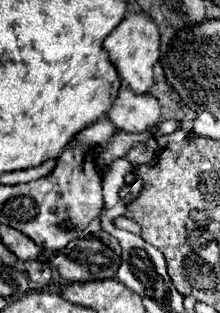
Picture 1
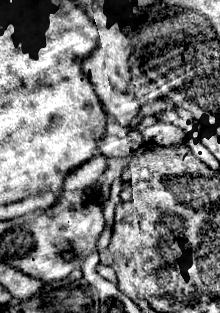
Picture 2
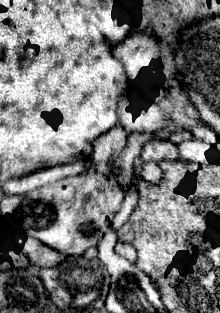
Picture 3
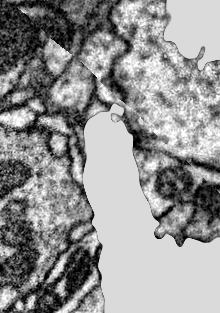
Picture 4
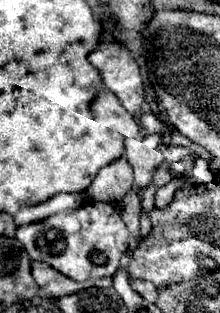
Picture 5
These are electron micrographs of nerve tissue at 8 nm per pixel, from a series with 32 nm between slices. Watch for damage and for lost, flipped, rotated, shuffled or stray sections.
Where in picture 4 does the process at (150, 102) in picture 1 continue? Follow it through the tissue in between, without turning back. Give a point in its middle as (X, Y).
(73, 92)

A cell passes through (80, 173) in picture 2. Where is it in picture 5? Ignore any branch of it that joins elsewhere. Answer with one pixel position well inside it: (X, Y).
(114, 182)

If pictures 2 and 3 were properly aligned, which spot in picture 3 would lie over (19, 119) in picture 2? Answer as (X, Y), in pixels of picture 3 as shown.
(55, 92)

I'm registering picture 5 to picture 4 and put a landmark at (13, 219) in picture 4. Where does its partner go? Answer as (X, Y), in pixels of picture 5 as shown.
(210, 274)

